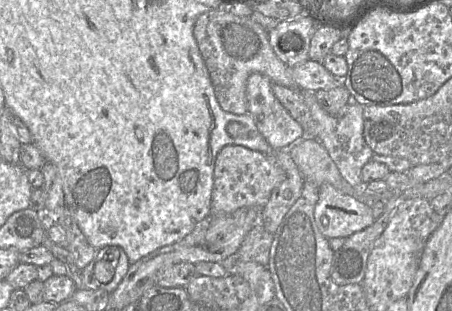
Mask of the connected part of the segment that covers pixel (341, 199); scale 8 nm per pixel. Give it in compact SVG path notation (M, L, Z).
M327 183L319 186L314 219L319 231L327 239L348 238L375 221L368 204Z

